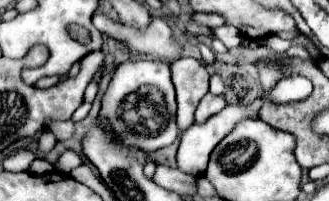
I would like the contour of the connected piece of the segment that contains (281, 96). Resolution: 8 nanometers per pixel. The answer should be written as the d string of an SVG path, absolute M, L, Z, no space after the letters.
M290 76L282 78L282 82L276 84L276 88L270 90L270 100L274 102L292 102L292 100L302 100L312 92L310 80L304 80L302 76Z

